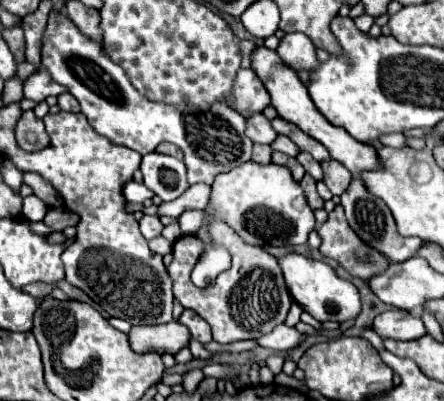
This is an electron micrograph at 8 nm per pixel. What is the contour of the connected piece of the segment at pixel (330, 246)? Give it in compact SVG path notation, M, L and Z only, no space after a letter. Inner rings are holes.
M336 206L334 212L330 212L328 220L318 228L318 234L322 238L320 252L334 258L356 278L368 280L388 266L388 260L380 252L366 246L356 234L352 234L342 206Z

